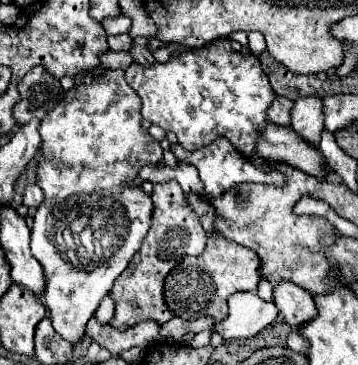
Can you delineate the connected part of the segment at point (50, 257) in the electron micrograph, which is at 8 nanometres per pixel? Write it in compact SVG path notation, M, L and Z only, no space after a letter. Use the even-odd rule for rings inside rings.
M116 69L108 71L98 81L84 81L68 91L66 99L62 99L40 123L42 153L36 163L36 183L44 189L46 197L34 215L32 255L40 261L46 273L46 307L50 309L52 327L72 345L78 345L84 339L88 319L110 293L116 277L128 267L150 227L150 195L140 187L126 187L126 181L136 179L140 167L162 159L160 143L142 129L140 121L140 97L126 83L124 71ZM74 219L86 219L80 233L72 233Z

